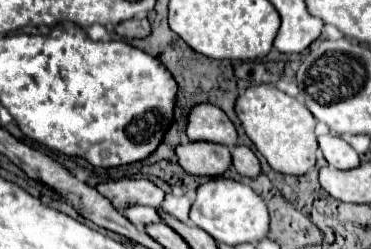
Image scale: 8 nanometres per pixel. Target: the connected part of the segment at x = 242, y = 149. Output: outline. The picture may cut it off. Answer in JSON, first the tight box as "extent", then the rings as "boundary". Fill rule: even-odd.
{"extent":[231,144,261,176],"boundary":[[[241,144],[235,146],[231,156],[233,156],[233,166],[237,168],[239,174],[243,174],[243,176],[257,176],[261,172],[257,156],[247,146],[241,146]]]}

